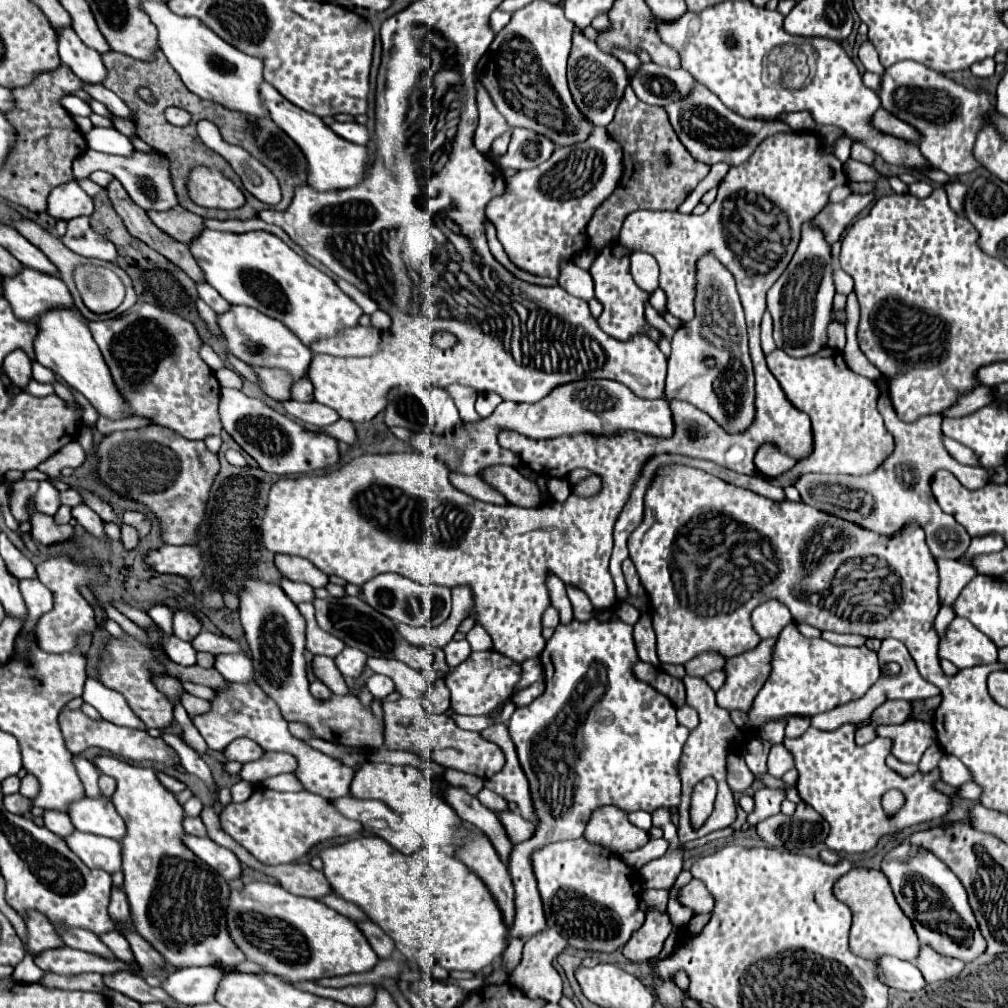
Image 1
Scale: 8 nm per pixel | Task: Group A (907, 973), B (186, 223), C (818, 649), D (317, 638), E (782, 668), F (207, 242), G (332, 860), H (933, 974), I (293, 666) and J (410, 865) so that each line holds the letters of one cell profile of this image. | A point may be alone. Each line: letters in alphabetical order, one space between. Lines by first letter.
A
B
C E
D
F
G J
H
I

